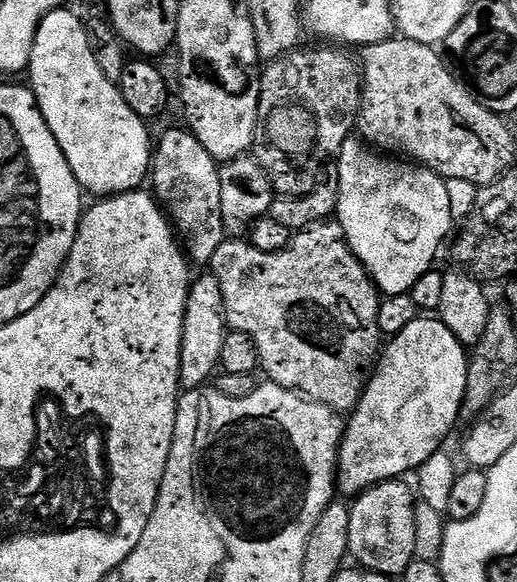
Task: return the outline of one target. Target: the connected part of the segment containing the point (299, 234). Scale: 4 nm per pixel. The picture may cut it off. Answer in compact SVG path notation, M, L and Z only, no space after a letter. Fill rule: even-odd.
M339 223L311 224L308 228L297 231L293 235L291 245L281 252L263 252L244 238L225 238L214 253L213 260L210 263L210 272L222 286L224 318L227 327L231 331L250 334L250 338L254 338L254 346L258 346L258 354L260 355L260 368L262 372L268 375L265 377L271 383L289 388L292 392L299 392L300 395L307 396L309 400L318 402L322 406L341 414L350 414L355 410L362 398L365 386L368 385L369 375L382 351L382 333L378 324L378 312L382 296L376 283L362 266L360 259L352 253L352 247L348 245L348 240L344 237L344 231L341 230Z

